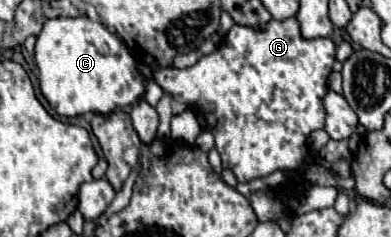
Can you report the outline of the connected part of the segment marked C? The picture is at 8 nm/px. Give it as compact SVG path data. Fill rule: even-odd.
M88 16L48 20L36 40L40 90L56 114L74 118L86 112L110 114L144 94L142 74L124 42Z

